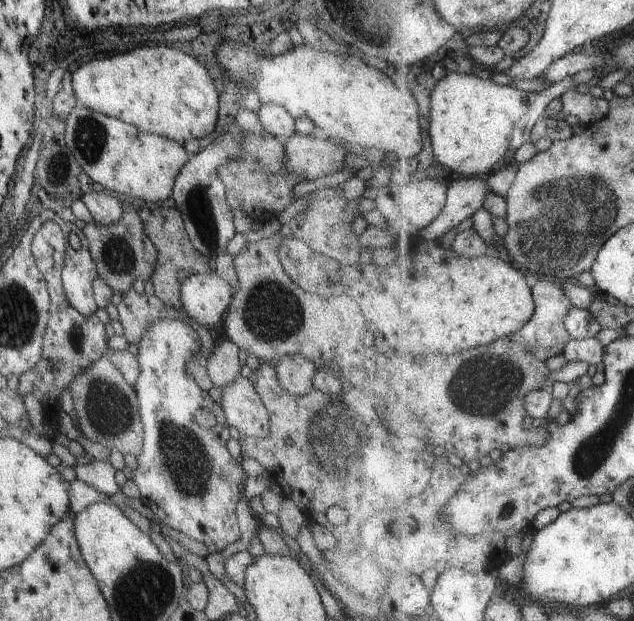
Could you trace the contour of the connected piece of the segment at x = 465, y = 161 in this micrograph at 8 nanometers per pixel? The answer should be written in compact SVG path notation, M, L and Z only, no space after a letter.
M451 72L433 90L430 113L430 136L434 157L439 170L450 170L465 178L489 178L491 169L501 163L512 149L515 153L520 147L532 141L533 127L544 117L547 105L562 96L569 88L578 87L577 80L566 77L562 82L547 86L540 92L526 92L513 87L498 85L489 78L486 80L472 75Z

